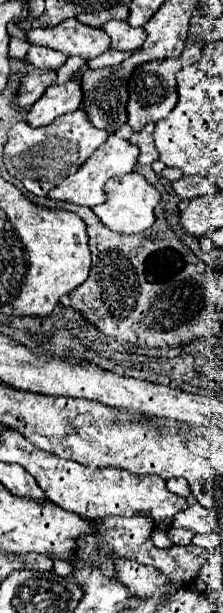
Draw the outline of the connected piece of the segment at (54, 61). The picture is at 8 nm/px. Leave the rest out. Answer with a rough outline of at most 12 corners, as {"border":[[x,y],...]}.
{"border":[[30,45],[26,57],[38,69],[58,69],[60,51]]}

